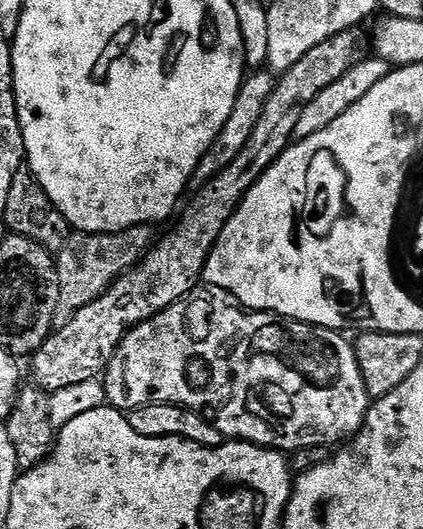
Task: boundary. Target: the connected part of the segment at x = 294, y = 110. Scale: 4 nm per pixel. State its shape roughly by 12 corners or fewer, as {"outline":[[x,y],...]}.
{"outline":[[352,31],[276,77],[251,138],[102,296],[33,353],[42,393],[98,379],[184,300],[307,105],[358,63]]}

